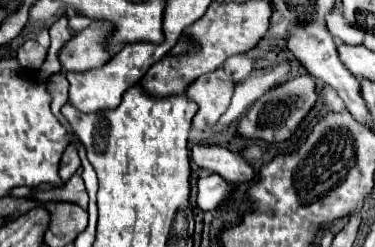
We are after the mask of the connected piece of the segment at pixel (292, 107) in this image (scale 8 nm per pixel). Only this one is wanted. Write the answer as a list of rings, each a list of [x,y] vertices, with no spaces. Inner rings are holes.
[[[312,75],[294,77],[294,79],[288,79],[286,83],[272,87],[242,115],[242,119],[236,125],[238,137],[262,139],[268,143],[288,141],[296,133],[296,129],[302,125],[302,121],[310,113],[310,109],[316,105],[316,101],[318,101],[318,89],[316,87],[318,87],[318,83]],[[256,123],[258,123],[258,127],[256,127]]]

